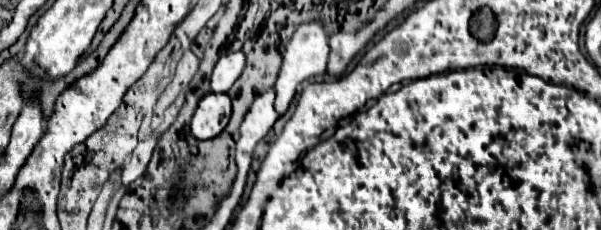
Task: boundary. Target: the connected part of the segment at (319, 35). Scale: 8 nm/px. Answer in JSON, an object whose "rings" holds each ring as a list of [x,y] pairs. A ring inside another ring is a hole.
{"rings":[[[306,22],[306,24],[302,24],[296,30],[294,38],[290,40],[290,44],[288,44],[286,58],[288,60],[284,60],[282,70],[278,74],[278,80],[276,80],[276,86],[274,86],[274,90],[276,90],[276,104],[274,104],[274,108],[276,108],[276,112],[280,116],[288,110],[288,106],[290,106],[294,94],[296,94],[296,88],[302,82],[306,82],[310,78],[316,78],[316,76],[322,76],[326,72],[326,62],[328,62],[328,36],[324,32],[324,26],[320,22]],[[298,52],[302,52],[302,60],[290,60],[292,56],[298,58],[300,56]]]}

